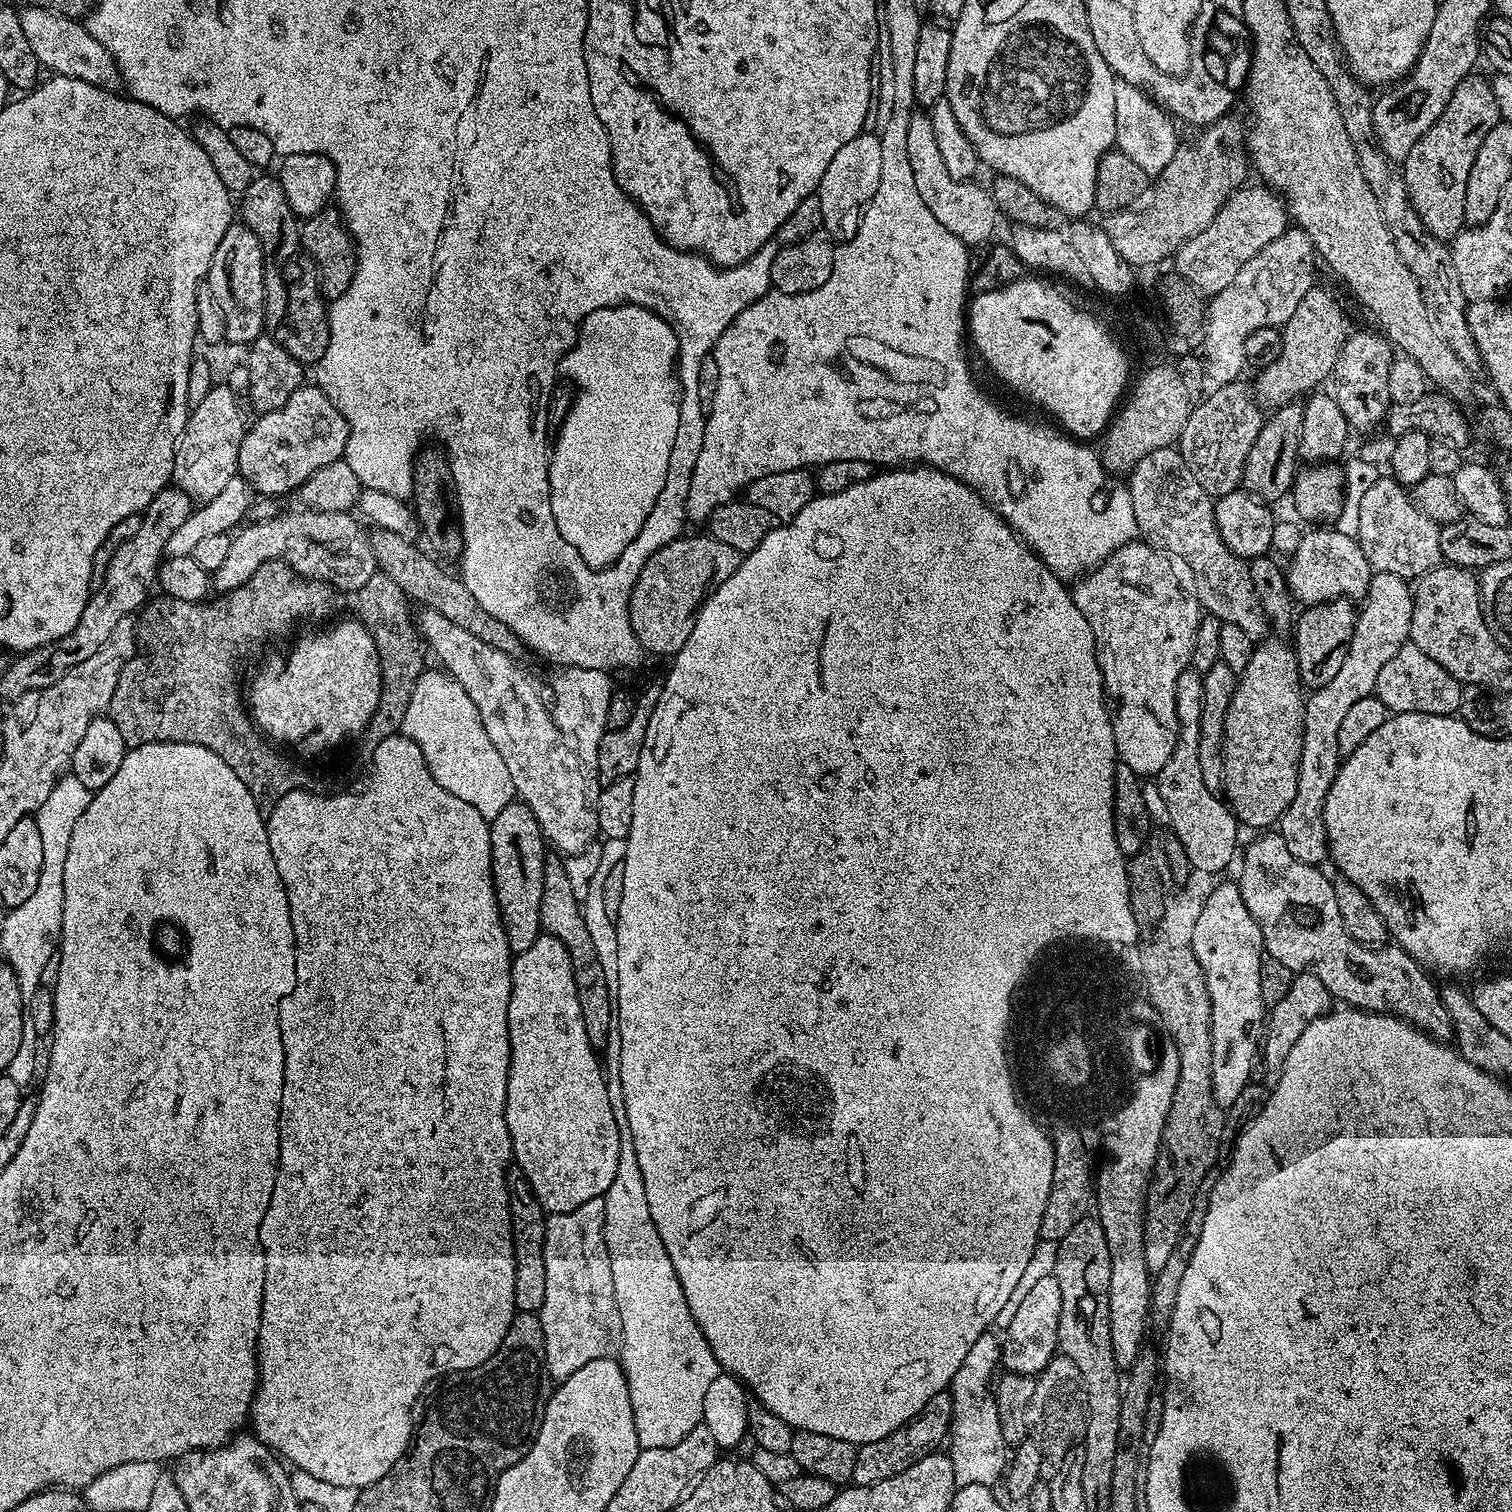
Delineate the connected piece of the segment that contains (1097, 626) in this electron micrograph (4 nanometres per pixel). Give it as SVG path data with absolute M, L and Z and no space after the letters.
M1133 542L1122 546L1097 568L1079 577L1070 591L1082 618L1086 618L1094 634L1104 691L1114 701L1112 729L1119 763L1130 766L1139 778L1155 778L1160 775L1162 766L1170 762L1180 733L1176 713L1178 674L1192 663L1194 638L1202 615L1198 590L1194 590L1194 574L1190 574L1190 566L1186 566L1182 558L1163 548L1153 548L1147 542Z

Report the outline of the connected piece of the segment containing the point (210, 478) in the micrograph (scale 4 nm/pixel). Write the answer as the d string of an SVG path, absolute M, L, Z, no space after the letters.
M224 384L210 389L197 404L195 401L194 407L189 411L186 426L176 443L171 483L193 502L218 498L218 494L222 494L222 490L226 490L226 482L237 479L238 454L245 431L246 420L244 424L243 418L240 417L240 404L236 401L235 394Z

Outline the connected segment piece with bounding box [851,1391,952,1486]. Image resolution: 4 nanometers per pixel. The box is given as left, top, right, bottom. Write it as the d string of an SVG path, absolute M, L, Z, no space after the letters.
M947 1391L934 1394L926 1406L908 1424L903 1424L894 1434L886 1434L886 1438L878 1438L878 1442L861 1444L856 1449L853 1485L877 1484L886 1482L886 1478L894 1478L894 1474L902 1474L902 1470L910 1470L922 1458L932 1455L945 1443L952 1426L952 1397Z

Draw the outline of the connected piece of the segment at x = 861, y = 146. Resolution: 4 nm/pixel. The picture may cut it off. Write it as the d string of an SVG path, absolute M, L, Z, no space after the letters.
M863 132L846 142L826 168L816 191L822 209L823 231L837 242L847 242L856 234L852 213L867 207L877 193L882 170L882 146L877 133Z

